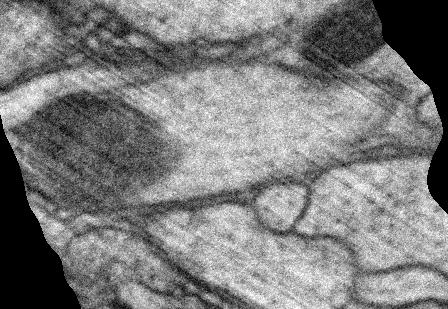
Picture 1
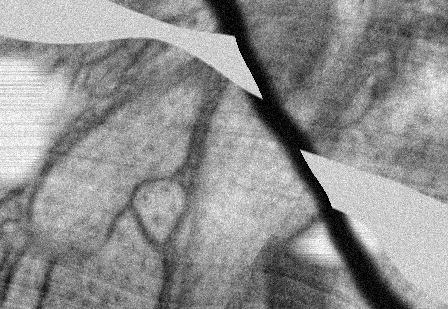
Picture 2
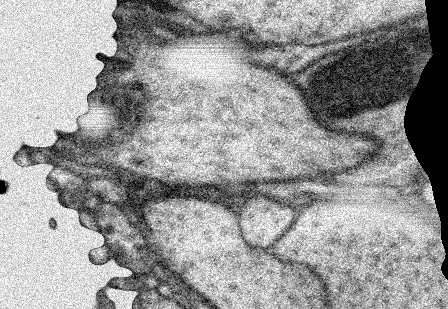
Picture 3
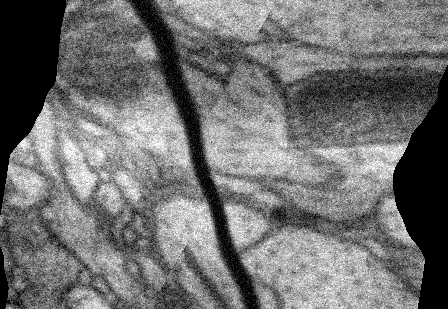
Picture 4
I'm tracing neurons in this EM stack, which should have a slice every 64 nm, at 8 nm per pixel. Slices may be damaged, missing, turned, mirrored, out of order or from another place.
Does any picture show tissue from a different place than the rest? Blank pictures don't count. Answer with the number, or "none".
none

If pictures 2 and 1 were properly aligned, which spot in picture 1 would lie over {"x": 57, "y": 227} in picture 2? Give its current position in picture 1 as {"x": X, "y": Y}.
{"x": 338, "y": 283}

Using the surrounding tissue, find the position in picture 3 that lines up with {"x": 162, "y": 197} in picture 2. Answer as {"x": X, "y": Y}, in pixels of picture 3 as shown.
{"x": 255, "y": 220}

